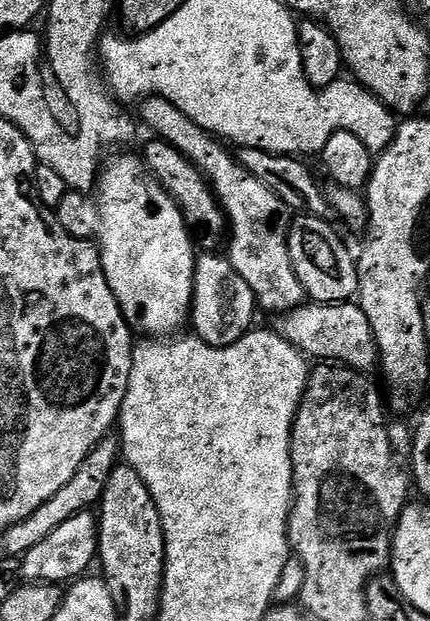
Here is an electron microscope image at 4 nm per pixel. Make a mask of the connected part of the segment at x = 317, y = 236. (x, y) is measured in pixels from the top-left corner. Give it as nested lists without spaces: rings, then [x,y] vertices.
[[[299,214],[292,217],[287,232],[289,256],[295,275],[303,286],[303,293],[312,303],[349,302],[356,297],[359,288],[357,262],[327,220],[318,214]]]

